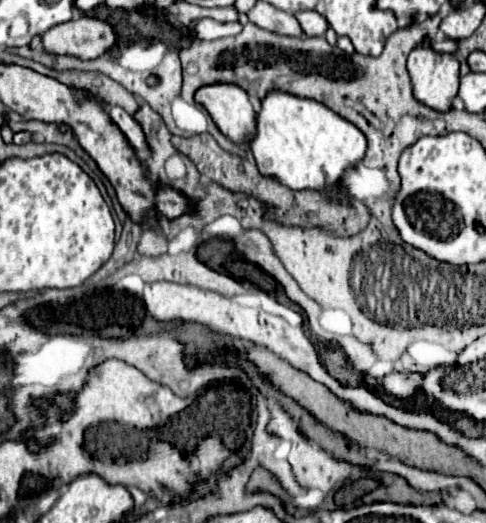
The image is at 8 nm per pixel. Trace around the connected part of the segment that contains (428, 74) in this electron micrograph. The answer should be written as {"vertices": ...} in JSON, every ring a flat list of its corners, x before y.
{"vertices":[[422,41,422,45,414,47,410,57,408,57,408,73,412,79,412,87,414,87,414,97,436,109,436,111,448,111,452,107,452,97,458,93,458,59,452,53,438,53,432,49,430,41]]}

